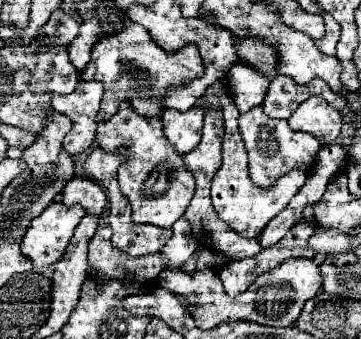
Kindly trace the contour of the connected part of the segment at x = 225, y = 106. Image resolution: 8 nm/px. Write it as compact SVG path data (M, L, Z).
M217 81L215 85L211 85L207 89L207 93L199 99L199 105L203 109L213 107L219 109L221 103L221 111L225 117L225 135L223 135L223 165L221 169L215 173L213 177L213 185L211 185L211 199L213 199L213 207L217 211L217 215L229 223L241 237L259 237L263 227L277 215L281 213L289 201L293 199L293 195L305 185L307 181L307 173L303 171L295 171L287 173L287 177L281 177L279 183L275 183L271 189L259 189L259 185L255 185L249 177L249 165L247 165L247 151L243 145L243 139L239 135L237 129L237 119L239 119L239 111L235 109L235 103L231 101L229 93L227 93L227 83L225 81Z

